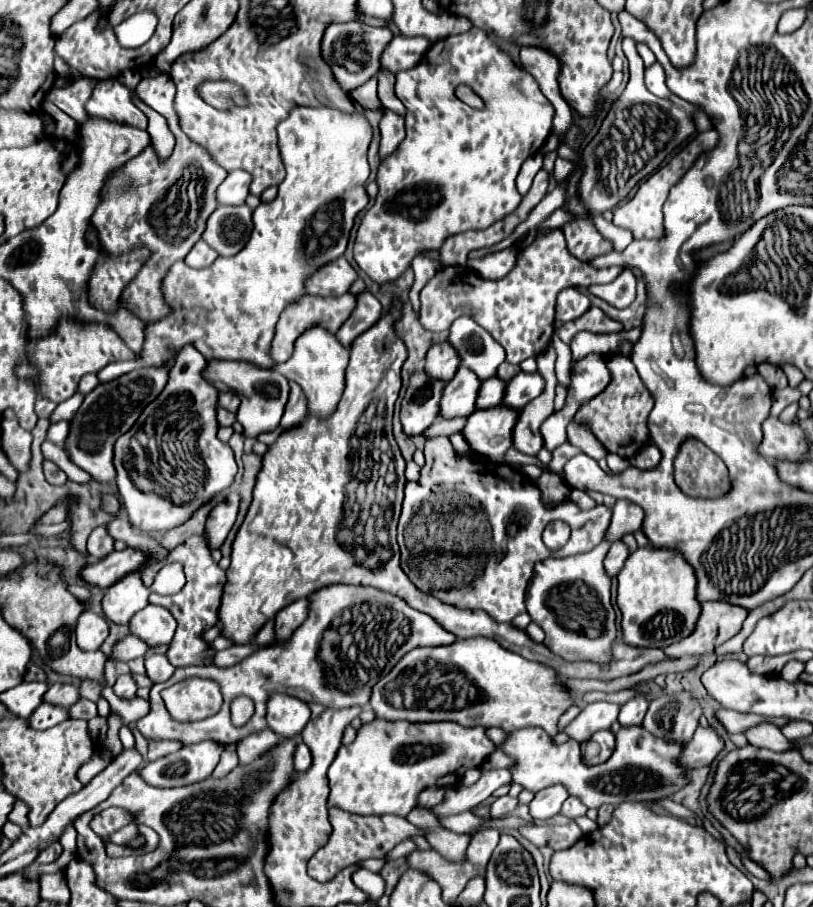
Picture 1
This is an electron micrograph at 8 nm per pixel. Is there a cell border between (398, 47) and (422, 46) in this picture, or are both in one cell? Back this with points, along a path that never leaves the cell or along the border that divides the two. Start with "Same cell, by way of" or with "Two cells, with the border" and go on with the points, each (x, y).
Same cell, by way of (410, 42)

